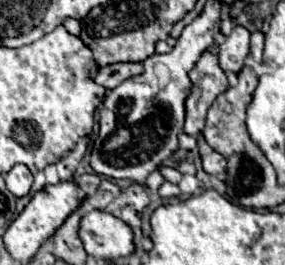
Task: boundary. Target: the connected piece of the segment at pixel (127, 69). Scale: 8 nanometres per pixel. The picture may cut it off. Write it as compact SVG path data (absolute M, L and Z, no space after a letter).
M112 63L112 65L100 67L100 71L96 75L96 83L106 89L114 89L122 81L126 81L128 77L138 75L138 73L142 73L142 63Z

